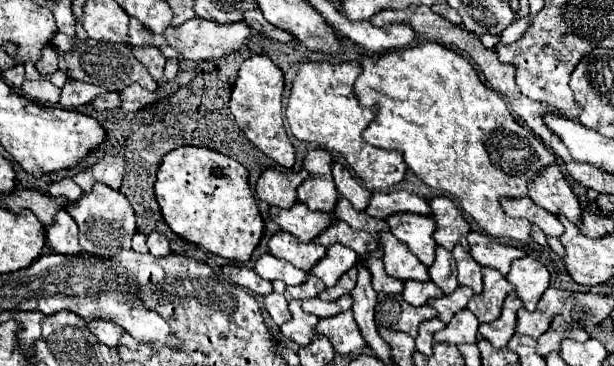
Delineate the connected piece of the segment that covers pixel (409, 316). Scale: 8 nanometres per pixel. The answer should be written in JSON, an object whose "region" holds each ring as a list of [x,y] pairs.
{"region":[[[400,294],[394,296],[380,296],[376,322],[378,324],[392,324],[390,328],[396,332],[406,332],[410,336],[418,334],[418,324],[424,320],[436,318],[438,312],[434,312],[432,306],[410,306]]]}

